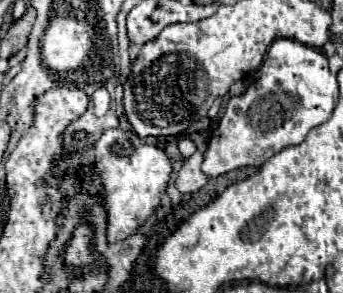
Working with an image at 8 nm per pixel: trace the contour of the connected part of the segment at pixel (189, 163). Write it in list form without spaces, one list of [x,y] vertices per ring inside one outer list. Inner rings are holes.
[[[195,152],[191,158],[187,158],[183,162],[181,170],[175,176],[175,186],[179,192],[191,194],[191,192],[197,192],[201,186],[207,184],[207,176],[203,176],[203,172],[201,172],[201,162],[203,162],[201,152]]]

